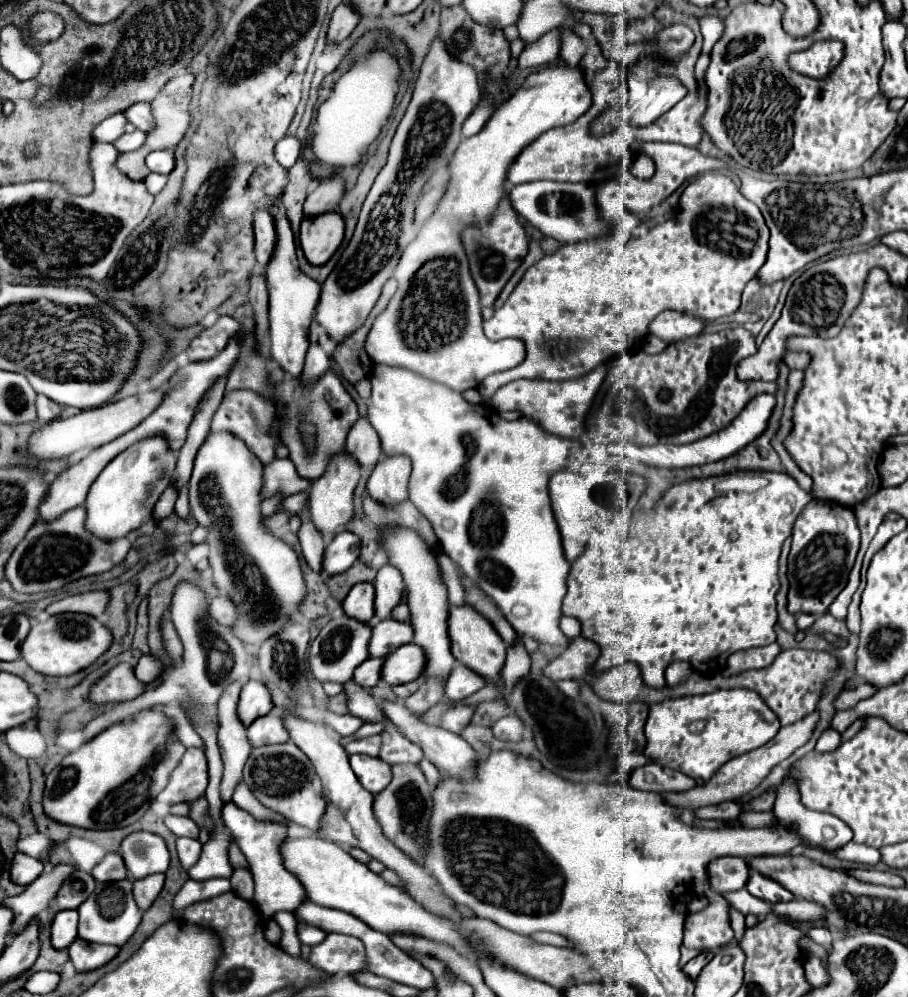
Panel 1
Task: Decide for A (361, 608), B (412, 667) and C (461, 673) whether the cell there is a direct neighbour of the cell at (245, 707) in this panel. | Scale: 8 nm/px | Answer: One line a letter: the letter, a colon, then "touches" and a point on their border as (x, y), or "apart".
A: apart
B: apart
C: apart

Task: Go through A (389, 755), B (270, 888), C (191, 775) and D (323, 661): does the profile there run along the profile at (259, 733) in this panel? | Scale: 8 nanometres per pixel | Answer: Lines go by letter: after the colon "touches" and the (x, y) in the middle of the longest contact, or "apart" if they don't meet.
A: apart
B: apart
C: apart
D: apart

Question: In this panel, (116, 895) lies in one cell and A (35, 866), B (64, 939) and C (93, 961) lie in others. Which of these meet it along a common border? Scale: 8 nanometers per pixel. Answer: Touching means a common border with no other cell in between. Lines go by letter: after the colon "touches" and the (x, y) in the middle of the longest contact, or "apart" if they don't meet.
A: apart
B: touches (77, 922)
C: touches (97, 943)

